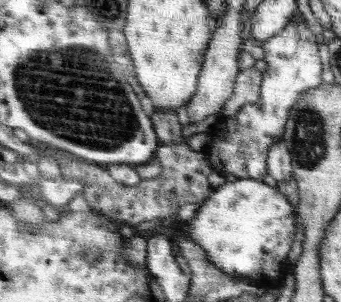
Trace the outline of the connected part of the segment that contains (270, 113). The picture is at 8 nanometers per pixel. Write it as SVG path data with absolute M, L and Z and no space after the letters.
M304 17L289 24L278 35L261 46L267 70L260 84L260 98L254 106L244 106L238 113L223 118L222 142L212 142L206 152L215 171L226 177L234 174L238 179L252 178L263 181L267 174L267 152L270 144L283 138L288 114L306 90L322 84L322 60L318 55L319 43L308 29Z

